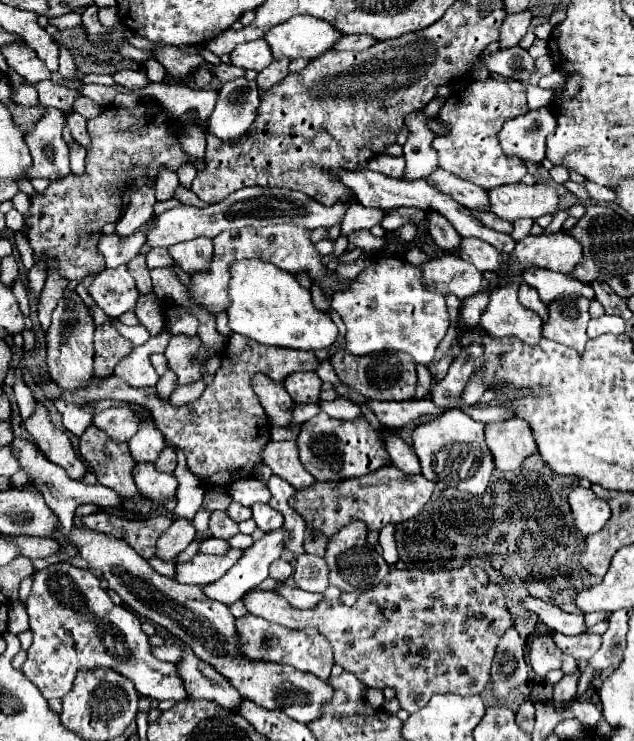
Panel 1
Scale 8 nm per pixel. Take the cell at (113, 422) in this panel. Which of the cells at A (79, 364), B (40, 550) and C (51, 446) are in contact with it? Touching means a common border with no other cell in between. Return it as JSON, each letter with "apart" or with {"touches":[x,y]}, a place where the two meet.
{"A":"apart","B":"apart","C":"apart"}

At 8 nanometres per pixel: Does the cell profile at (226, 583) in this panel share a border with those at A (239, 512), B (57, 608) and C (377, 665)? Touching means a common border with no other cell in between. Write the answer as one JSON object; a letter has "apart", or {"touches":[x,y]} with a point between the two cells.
{"A":"apart","B":"apart","C":{"touches":[248,591]}}

